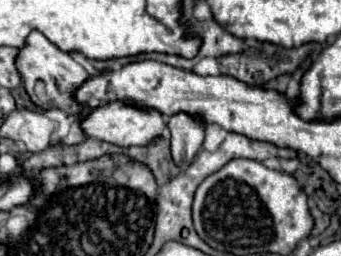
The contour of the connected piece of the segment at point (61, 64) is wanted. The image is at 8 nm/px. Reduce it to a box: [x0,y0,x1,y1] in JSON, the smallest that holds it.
[16,32,90,114]

